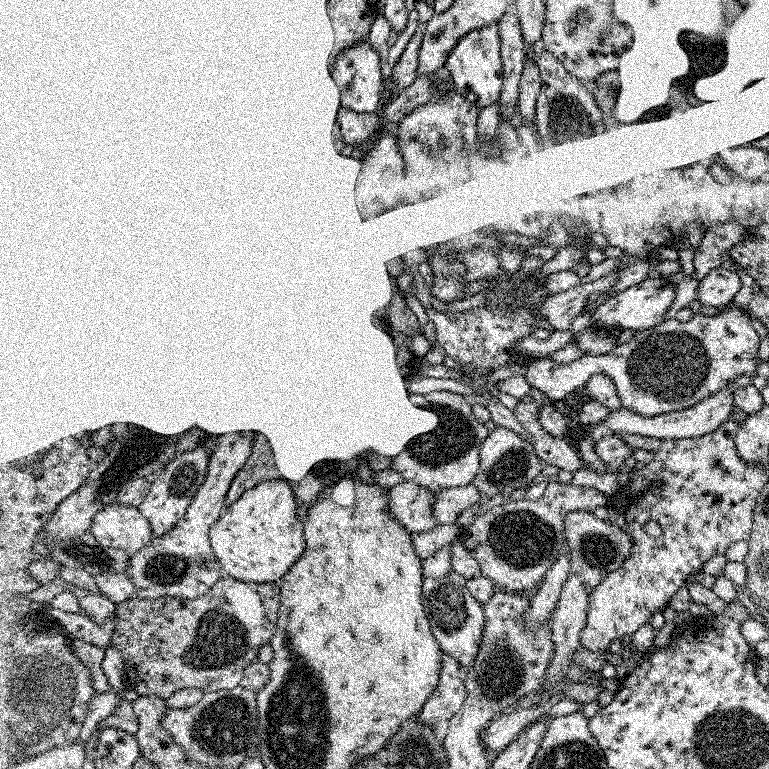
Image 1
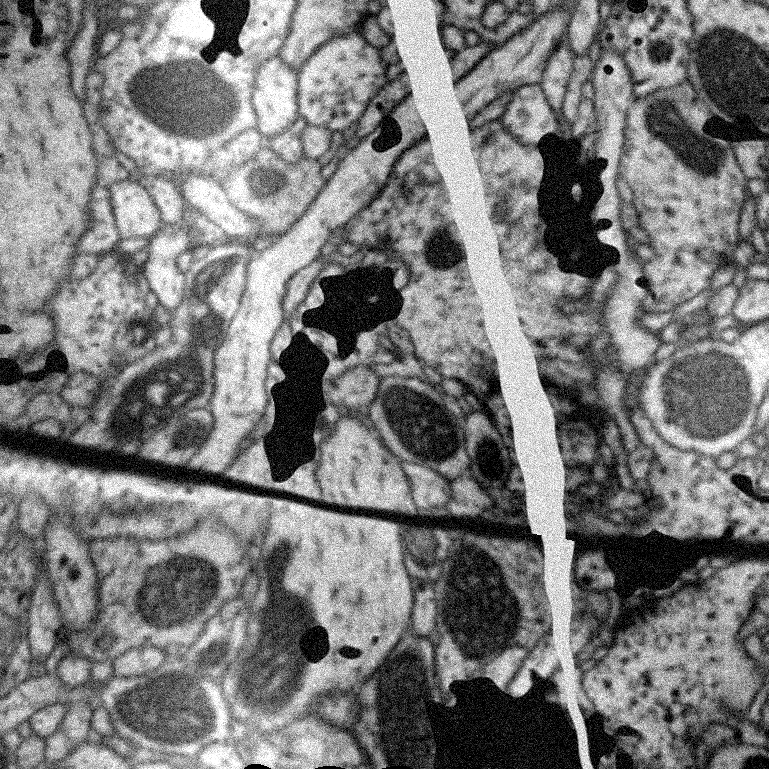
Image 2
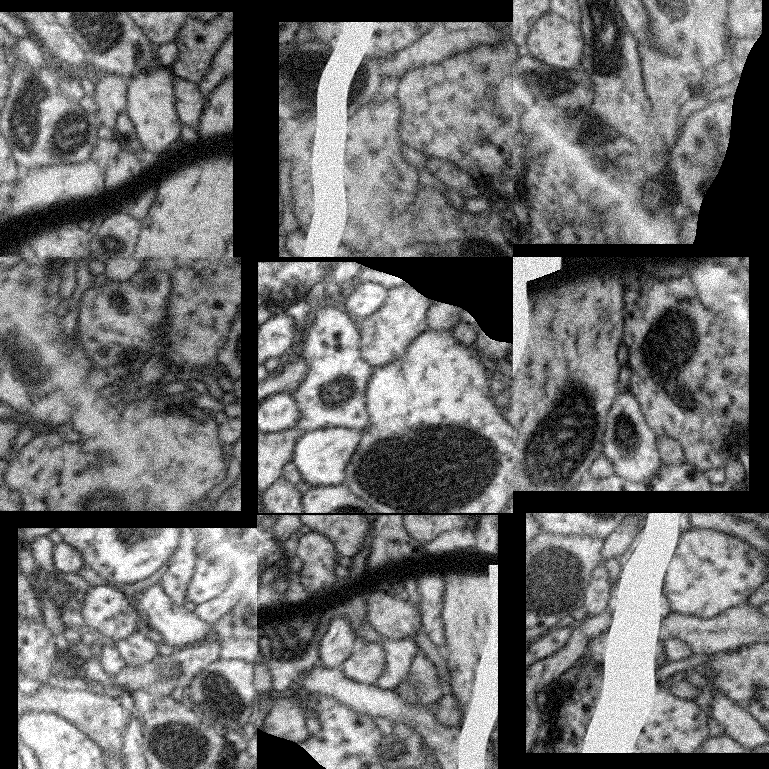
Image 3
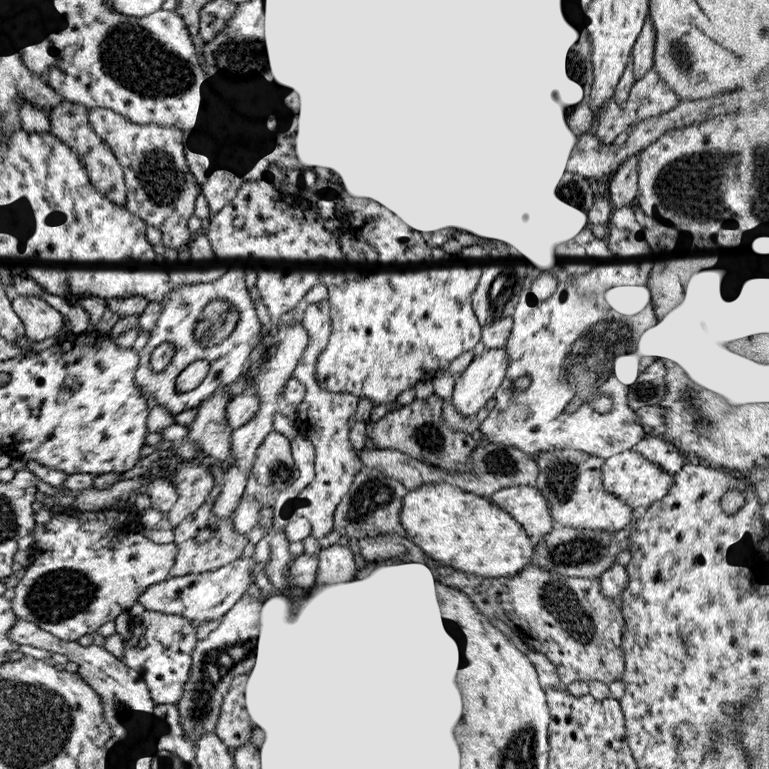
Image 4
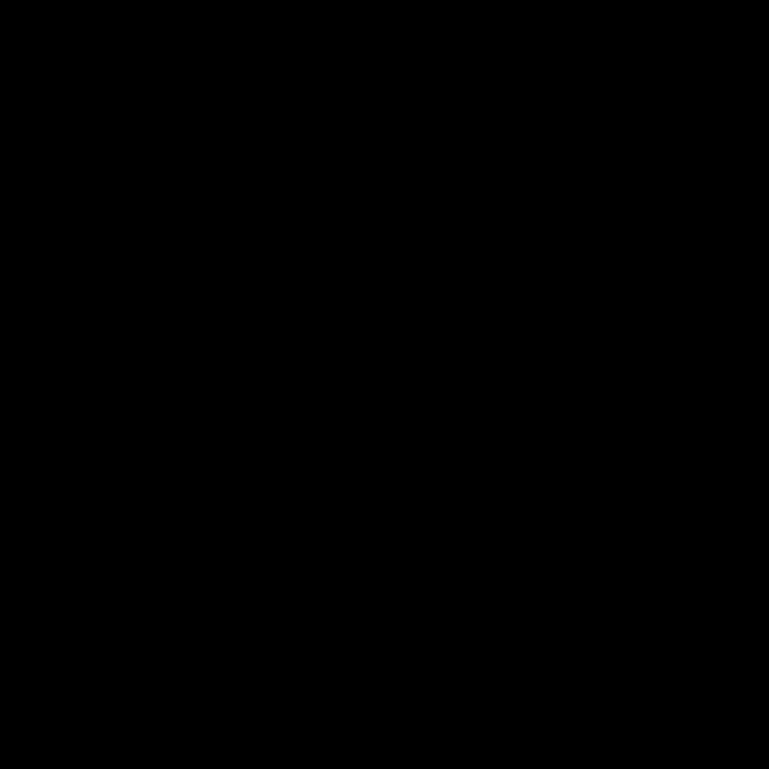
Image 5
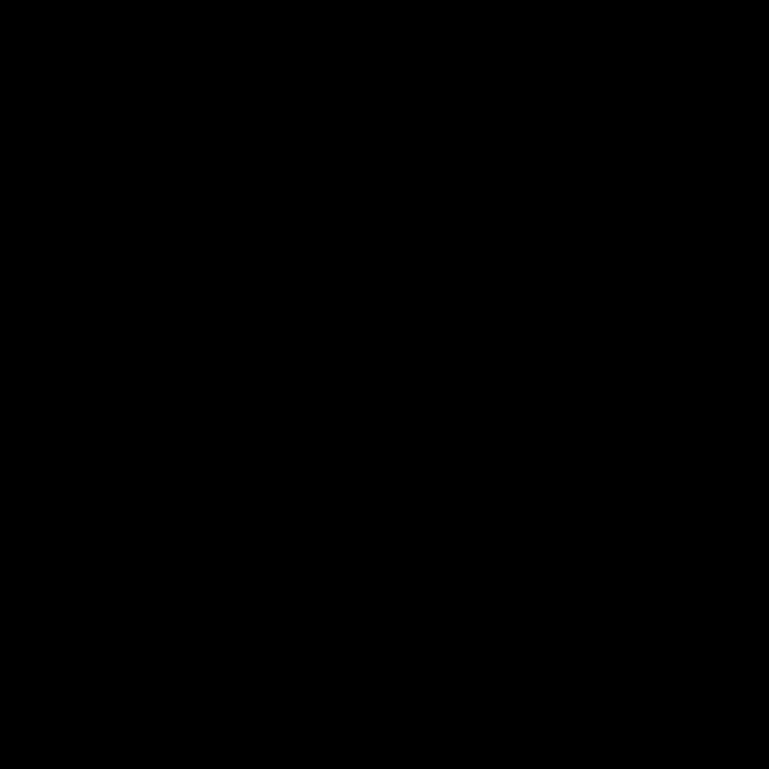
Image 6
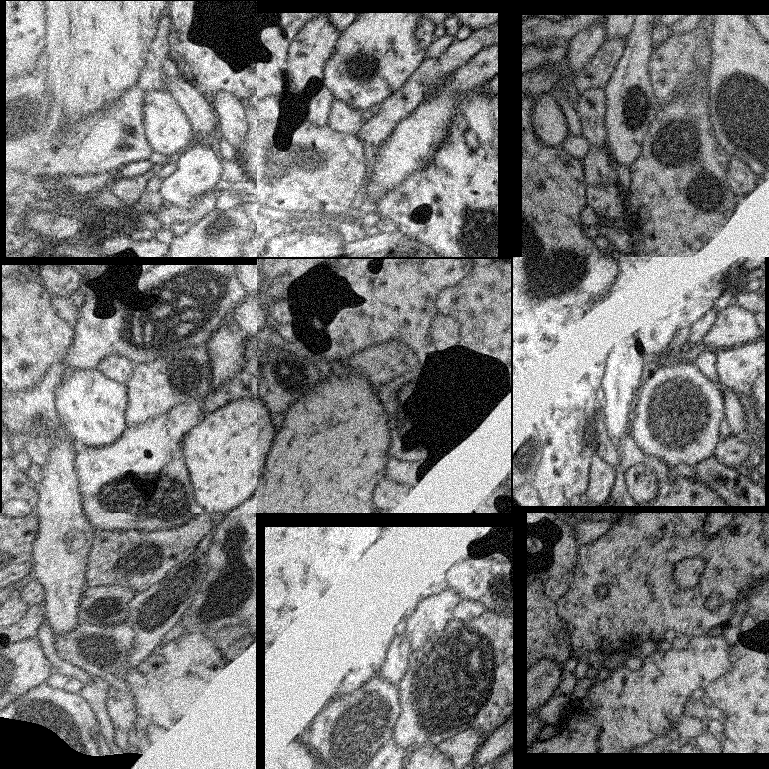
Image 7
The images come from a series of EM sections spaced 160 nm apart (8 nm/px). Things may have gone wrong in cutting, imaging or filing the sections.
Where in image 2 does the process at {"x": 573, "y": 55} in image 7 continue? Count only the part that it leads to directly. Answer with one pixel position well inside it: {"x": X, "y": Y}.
{"x": 558, "y": 72}

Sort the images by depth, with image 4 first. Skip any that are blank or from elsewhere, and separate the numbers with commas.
4, 3, 1, 2, 7

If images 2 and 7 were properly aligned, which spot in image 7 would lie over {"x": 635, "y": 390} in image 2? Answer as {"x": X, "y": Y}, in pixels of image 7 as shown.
{"x": 622, "y": 407}

